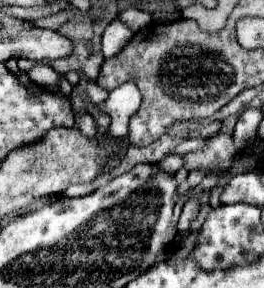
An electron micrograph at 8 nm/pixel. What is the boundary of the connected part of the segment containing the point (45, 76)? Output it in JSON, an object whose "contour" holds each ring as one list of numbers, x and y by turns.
{"contour":[[36,63,36,65,32,67,32,71,28,71,28,77,30,77,34,83,38,83,38,85,58,87,58,83,60,83,60,79,62,79,64,75,56,73,56,71,54,71,50,65,46,65,46,63]]}

